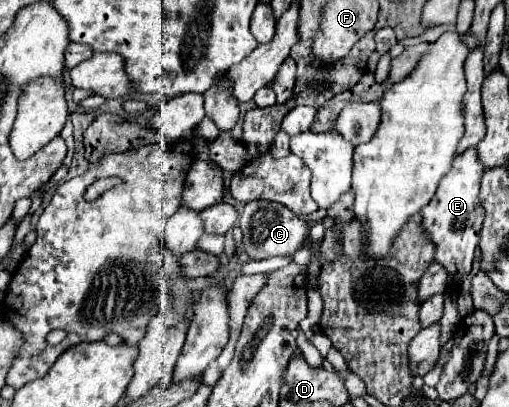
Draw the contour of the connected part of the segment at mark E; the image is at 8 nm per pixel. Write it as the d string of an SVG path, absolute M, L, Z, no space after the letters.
M476 149L458 155L452 169L442 177L434 199L420 211L426 239L434 243L434 261L448 271L448 293L458 295L460 285L472 271L474 253L478 249L478 233L482 229L482 205L478 201L482 165L478 165Z

